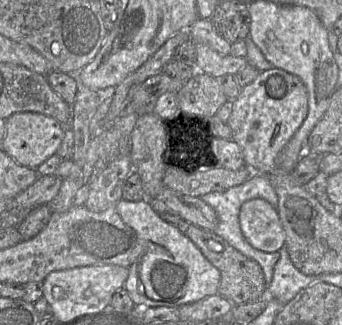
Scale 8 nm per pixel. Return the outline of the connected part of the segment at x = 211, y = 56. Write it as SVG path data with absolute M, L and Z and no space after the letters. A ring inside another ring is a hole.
M196 43L196 50L196 70L215 78L226 74L236 75L248 64L246 57L235 57L232 54L222 55L202 43Z

